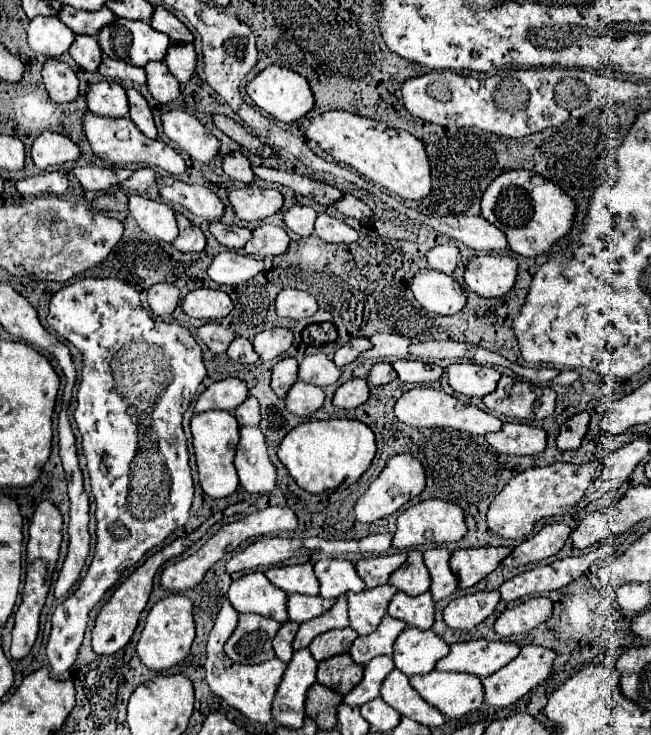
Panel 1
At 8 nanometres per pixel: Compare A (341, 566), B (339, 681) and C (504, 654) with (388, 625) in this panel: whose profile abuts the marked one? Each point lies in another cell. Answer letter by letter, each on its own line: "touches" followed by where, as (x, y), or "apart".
A: apart
B: touches (354, 660)
C: apart

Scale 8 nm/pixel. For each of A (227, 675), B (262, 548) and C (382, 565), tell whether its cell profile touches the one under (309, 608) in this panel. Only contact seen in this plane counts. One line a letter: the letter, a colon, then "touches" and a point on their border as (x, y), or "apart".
A: apart
B: apart
C: apart

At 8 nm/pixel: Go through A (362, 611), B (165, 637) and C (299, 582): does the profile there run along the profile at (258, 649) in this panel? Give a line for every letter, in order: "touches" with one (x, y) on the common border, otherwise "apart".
A: apart
B: apart
C: apart

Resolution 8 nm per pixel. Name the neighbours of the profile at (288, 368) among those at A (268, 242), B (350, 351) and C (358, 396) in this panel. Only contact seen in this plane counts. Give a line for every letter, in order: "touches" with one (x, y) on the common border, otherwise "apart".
A: apart
B: apart
C: apart

